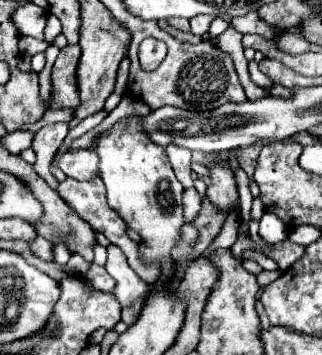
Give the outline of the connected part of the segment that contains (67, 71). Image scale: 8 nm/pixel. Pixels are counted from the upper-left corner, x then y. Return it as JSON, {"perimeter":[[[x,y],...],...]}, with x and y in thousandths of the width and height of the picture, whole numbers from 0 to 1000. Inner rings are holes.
{"perimeter":[[[208,127],[189,138],[165,200],[165,245],[158,245],[158,279],[152,301],[183,307],[183,301],[239,301],[252,279],[239,279],[239,166],[252,161],[252,132],[245,127]]]}

